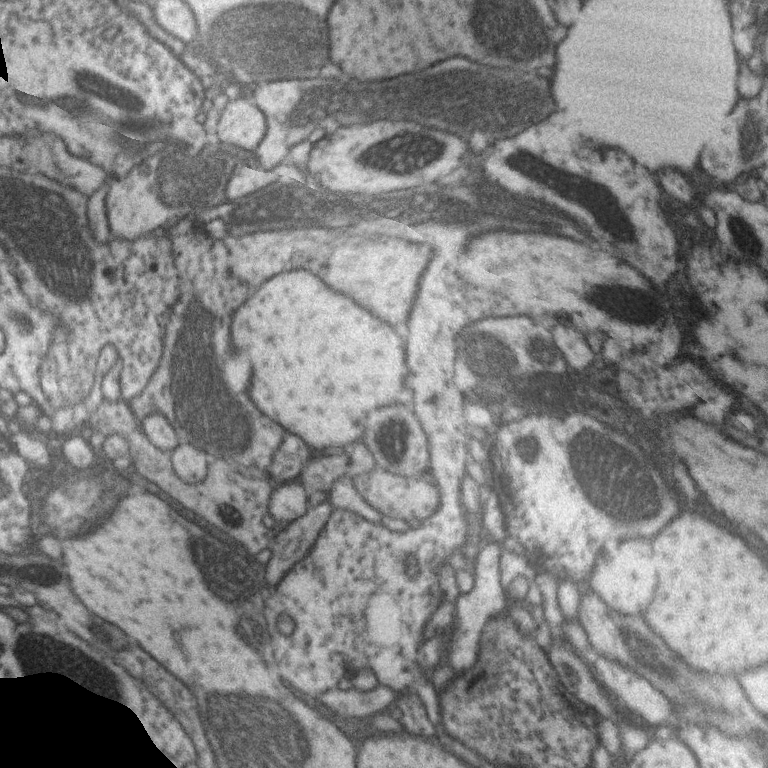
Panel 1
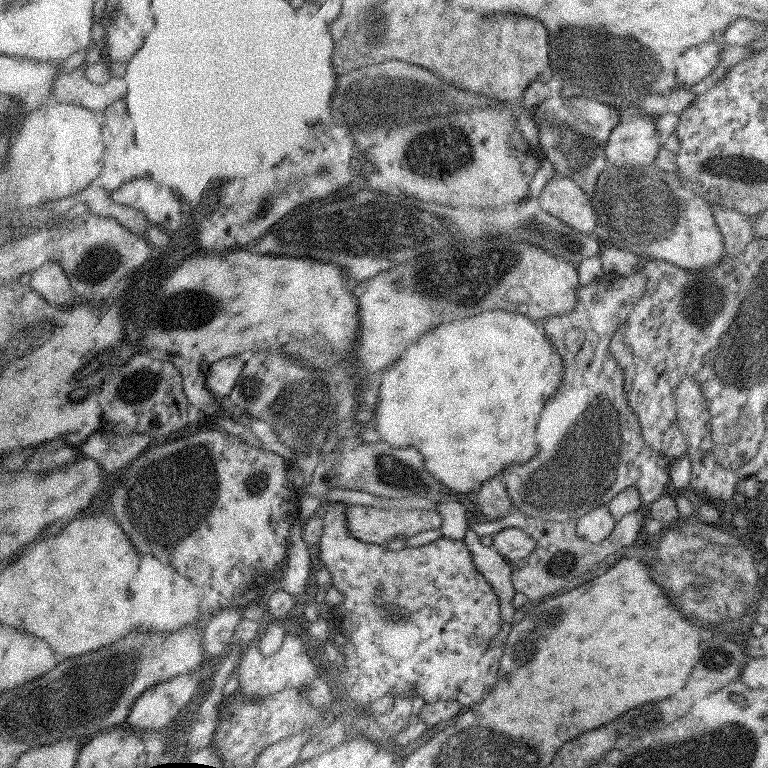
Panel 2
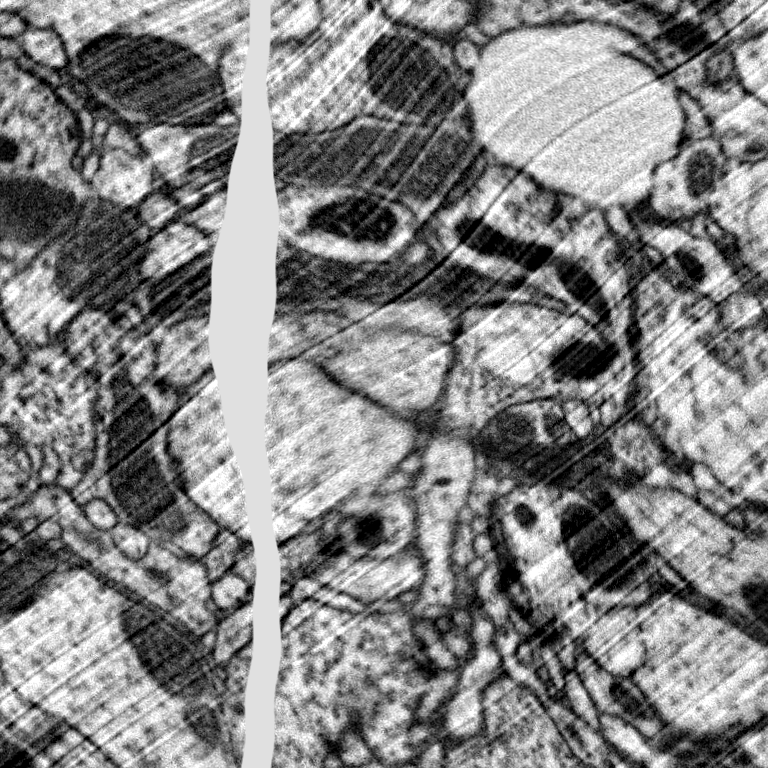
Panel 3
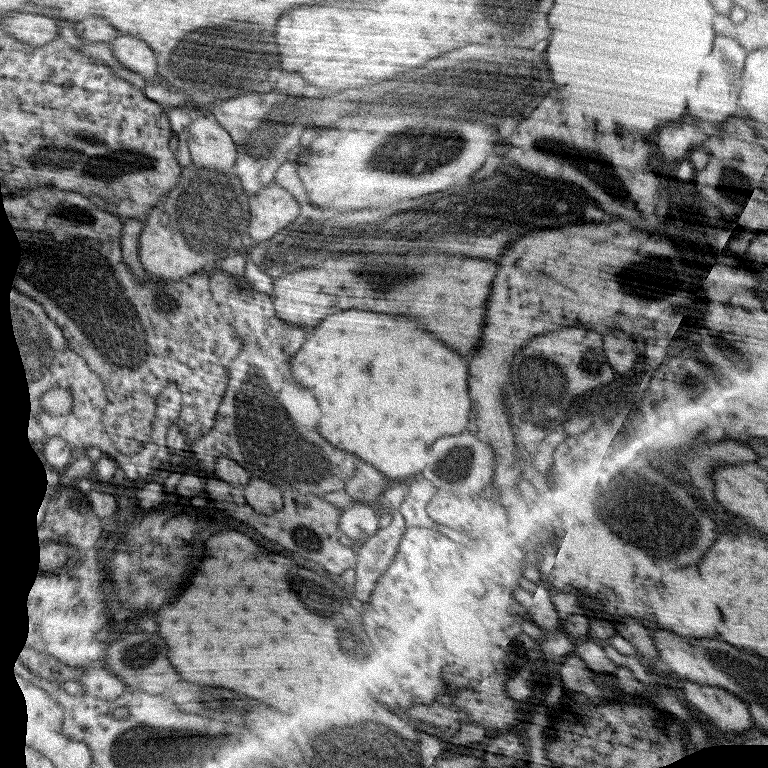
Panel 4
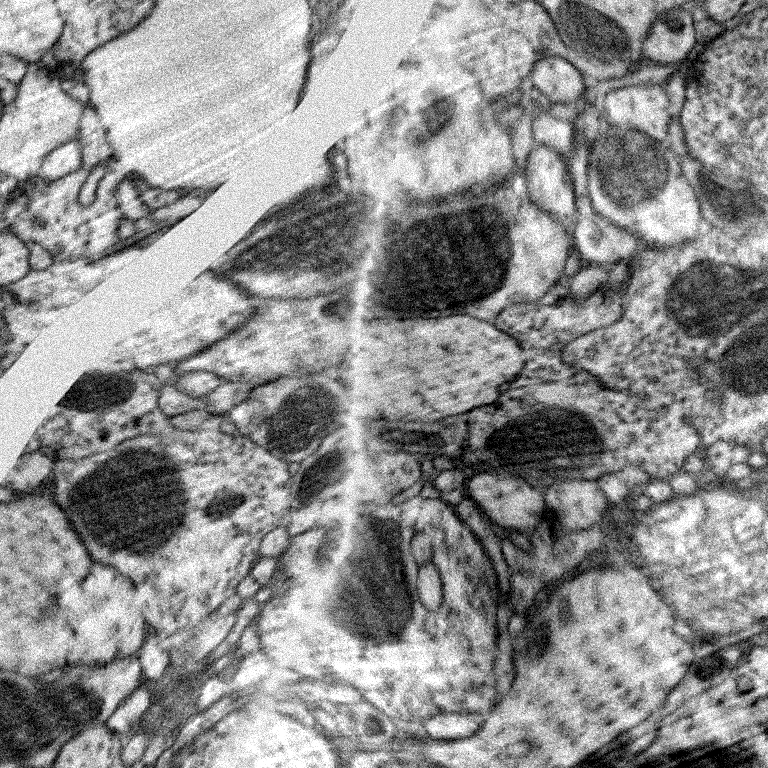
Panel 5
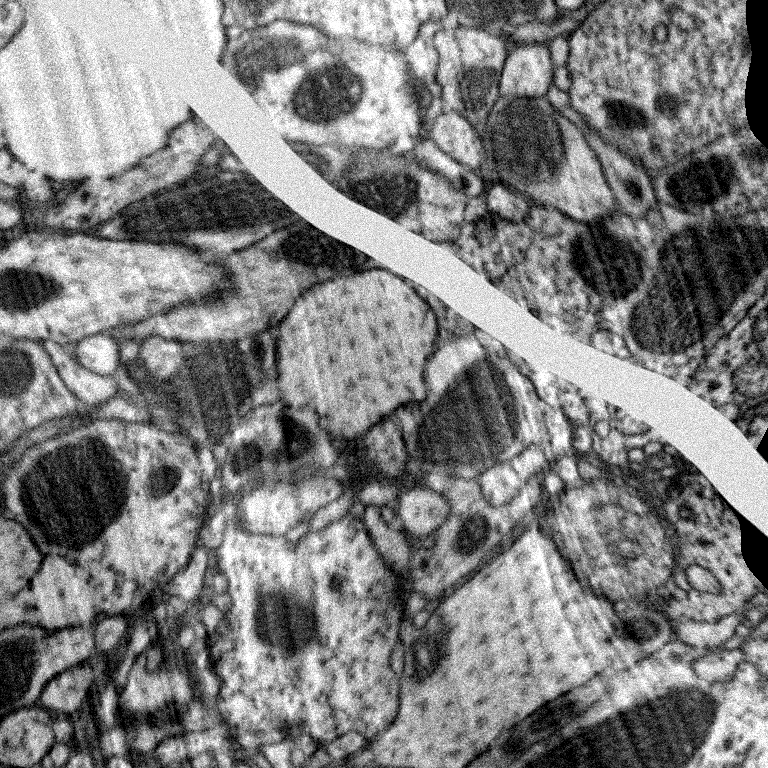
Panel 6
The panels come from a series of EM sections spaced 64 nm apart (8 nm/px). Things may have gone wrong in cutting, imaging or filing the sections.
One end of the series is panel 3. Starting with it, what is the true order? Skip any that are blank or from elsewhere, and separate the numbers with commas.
3, 1, 4, 2, 6, 5

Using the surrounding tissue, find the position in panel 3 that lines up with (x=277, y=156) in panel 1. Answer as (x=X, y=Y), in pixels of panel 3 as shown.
(x=171, y=211)

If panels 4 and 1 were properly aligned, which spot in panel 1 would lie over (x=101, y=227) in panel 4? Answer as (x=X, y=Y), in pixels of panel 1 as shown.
(x=76, y=175)

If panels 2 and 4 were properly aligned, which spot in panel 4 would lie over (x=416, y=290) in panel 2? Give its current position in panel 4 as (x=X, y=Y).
(x=442, y=276)

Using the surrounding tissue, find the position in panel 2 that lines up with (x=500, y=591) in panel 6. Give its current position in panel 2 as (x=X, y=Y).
(x=591, y=608)

